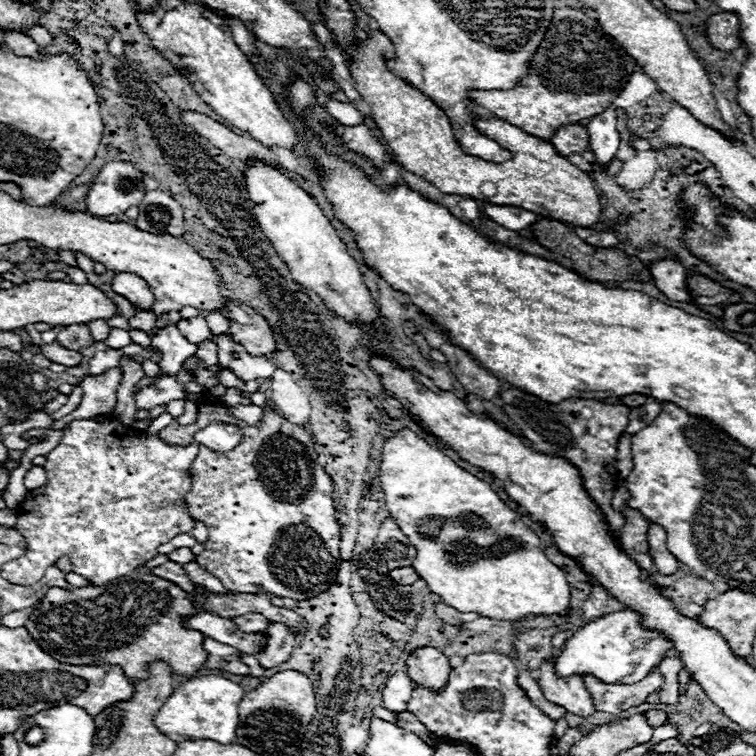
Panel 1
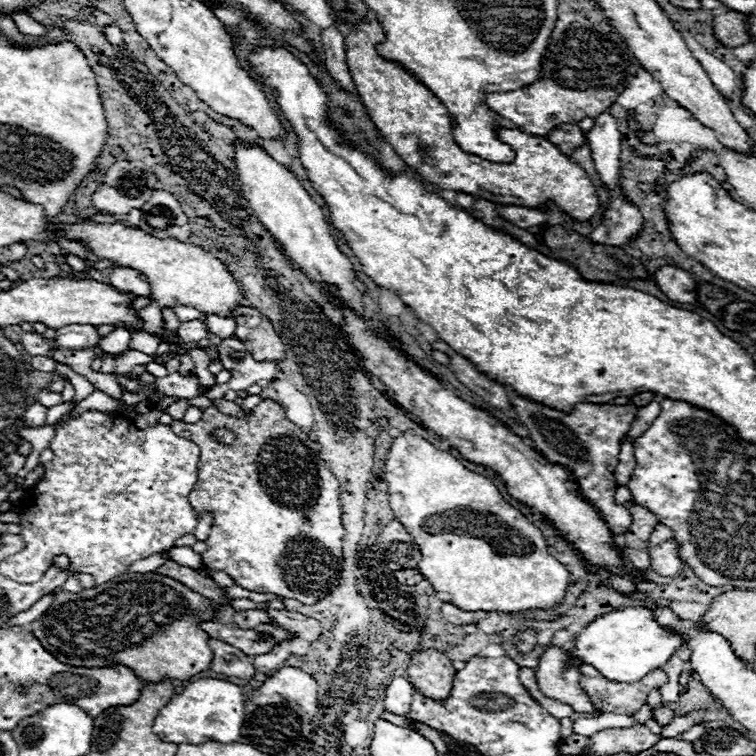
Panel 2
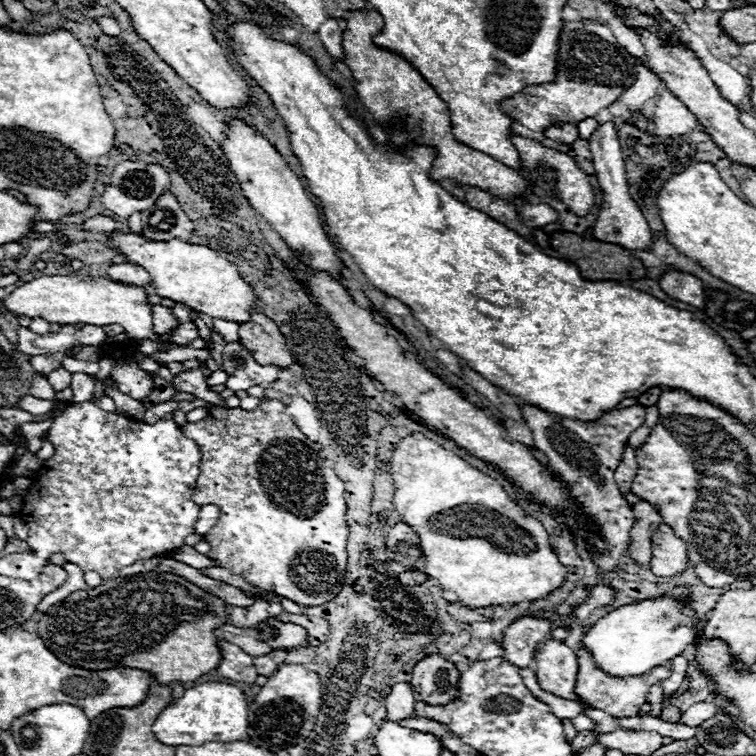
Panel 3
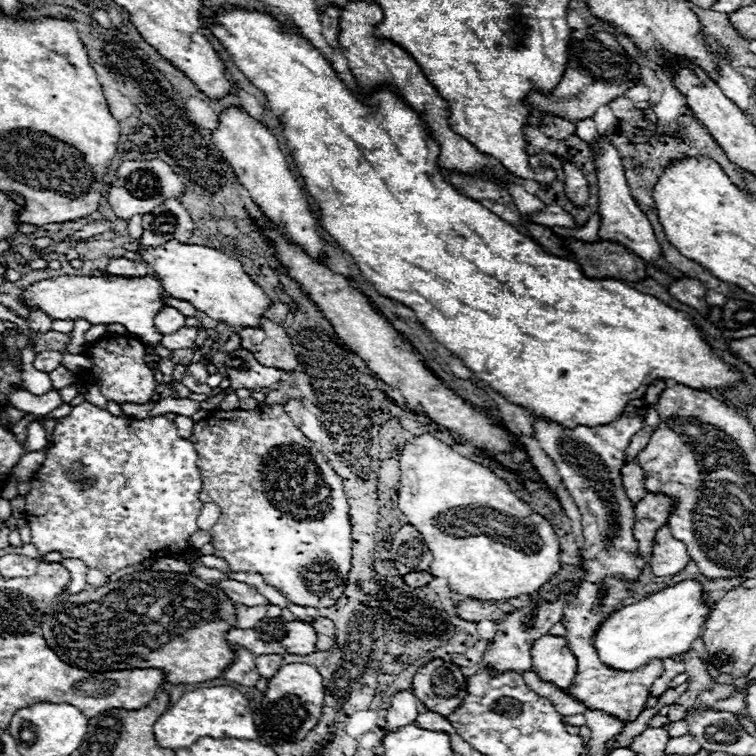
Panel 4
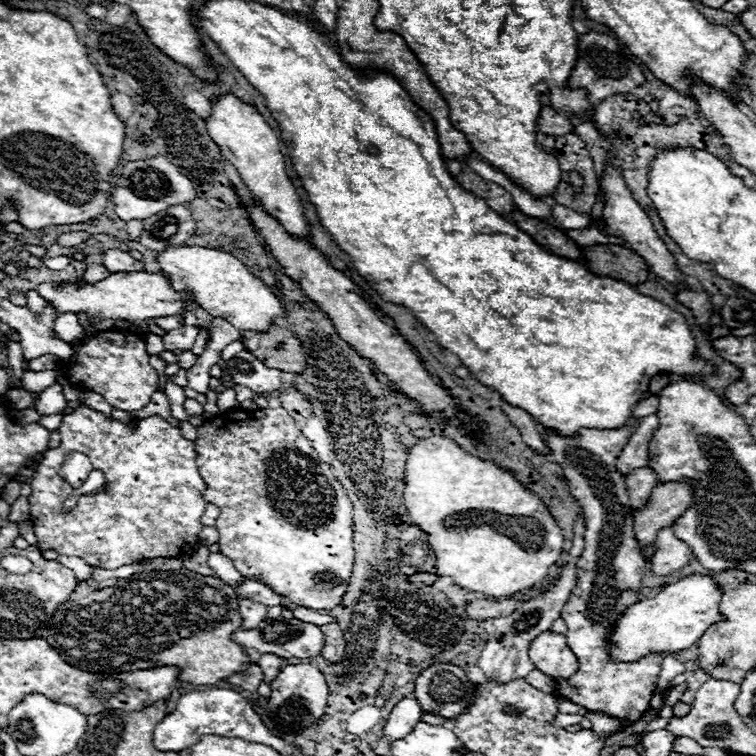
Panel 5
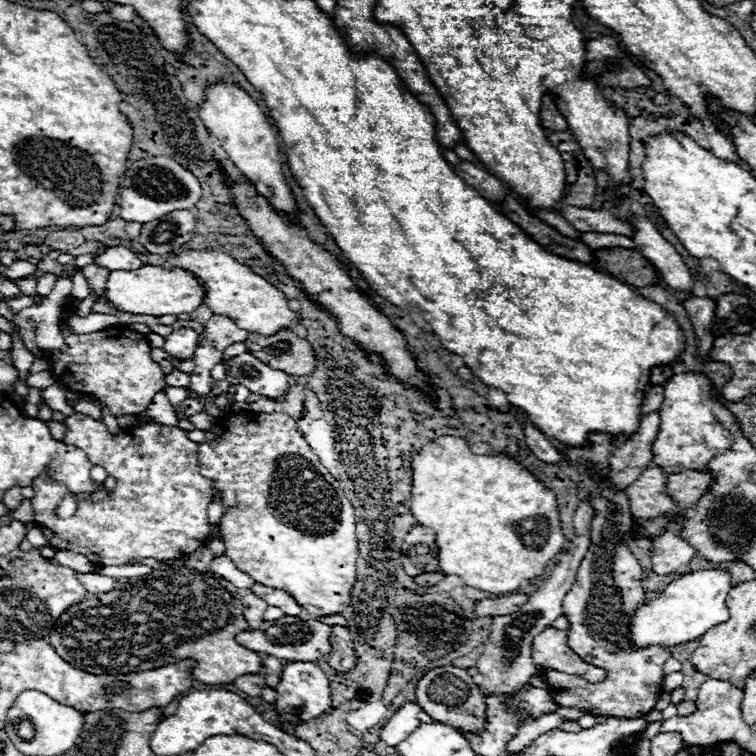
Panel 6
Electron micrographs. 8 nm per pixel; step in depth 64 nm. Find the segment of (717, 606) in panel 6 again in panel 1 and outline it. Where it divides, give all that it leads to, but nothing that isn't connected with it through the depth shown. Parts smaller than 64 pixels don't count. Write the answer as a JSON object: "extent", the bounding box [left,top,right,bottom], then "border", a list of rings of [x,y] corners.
{"extent":[556,610,672,684],"border":[[[632,610],[612,612],[594,622],[588,622],[576,634],[572,634],[562,646],[560,656],[556,656],[556,674],[566,676],[586,676],[594,674],[602,682],[610,684],[634,684],[648,676],[660,660],[672,648],[672,642],[666,640],[656,630],[646,630],[640,626],[640,614]]]}

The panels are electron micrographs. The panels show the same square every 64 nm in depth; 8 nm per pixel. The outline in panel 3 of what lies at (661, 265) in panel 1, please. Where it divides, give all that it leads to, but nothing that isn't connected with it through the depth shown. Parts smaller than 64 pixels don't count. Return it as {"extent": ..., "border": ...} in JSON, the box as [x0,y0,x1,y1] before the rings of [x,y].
{"extent":[658,270,704,308],"border":[[[668,270],[660,276],[658,284],[674,300],[692,304],[696,308],[704,306],[704,286],[696,276],[692,276],[688,272]]]}

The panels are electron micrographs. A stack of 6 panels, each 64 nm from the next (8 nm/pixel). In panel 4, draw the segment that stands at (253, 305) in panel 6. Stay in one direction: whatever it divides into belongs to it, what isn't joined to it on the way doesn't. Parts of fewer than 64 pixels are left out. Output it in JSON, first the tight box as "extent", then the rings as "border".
{"extent":[138,242,270,328],"border":[[[166,242],[166,246],[142,248],[138,256],[148,266],[152,266],[154,276],[162,282],[164,292],[168,296],[176,300],[186,300],[196,310],[208,314],[214,320],[222,320],[234,328],[260,326],[260,316],[264,316],[264,312],[270,306],[270,300],[266,298],[260,286],[250,282],[248,274],[242,270],[242,264],[214,248],[198,244]]]}

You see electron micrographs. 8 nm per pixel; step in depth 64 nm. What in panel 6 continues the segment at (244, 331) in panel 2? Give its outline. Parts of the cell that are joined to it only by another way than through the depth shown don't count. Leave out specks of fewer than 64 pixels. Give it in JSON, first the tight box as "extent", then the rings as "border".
{"extent":[244,330,316,376],"border":[[[278,330],[272,336],[250,332],[244,344],[260,362],[266,362],[266,366],[292,376],[306,376],[316,366],[312,346],[290,330]]]}

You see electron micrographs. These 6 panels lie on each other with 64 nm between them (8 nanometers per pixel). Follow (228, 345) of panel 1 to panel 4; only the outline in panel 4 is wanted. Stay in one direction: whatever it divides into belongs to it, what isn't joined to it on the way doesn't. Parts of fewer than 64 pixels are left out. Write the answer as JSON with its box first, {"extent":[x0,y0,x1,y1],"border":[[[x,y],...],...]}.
{"extent":[224,348,282,390],"border":[[[244,348],[230,352],[224,362],[224,368],[226,368],[226,376],[230,380],[232,390],[272,388],[280,380],[280,374],[282,374],[282,370],[278,368],[268,368],[256,362],[252,352]]]}

